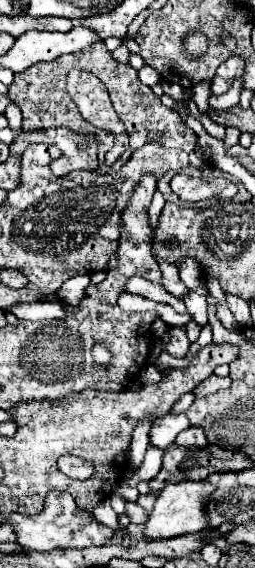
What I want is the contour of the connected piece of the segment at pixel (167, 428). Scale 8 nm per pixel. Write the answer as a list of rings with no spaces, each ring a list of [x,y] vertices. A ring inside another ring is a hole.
[[[164,415],[158,417],[156,423],[152,423],[152,429],[148,433],[150,445],[158,449],[166,449],[168,445],[174,443],[176,435],[184,429],[188,429],[190,423],[186,423],[186,415]]]

